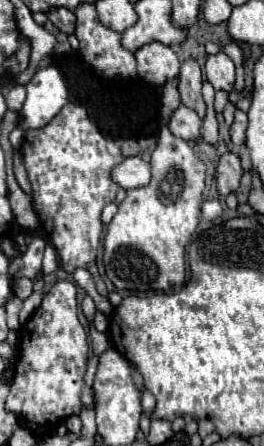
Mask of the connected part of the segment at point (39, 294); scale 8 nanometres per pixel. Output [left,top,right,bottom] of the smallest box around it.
[19,278,43,324]

